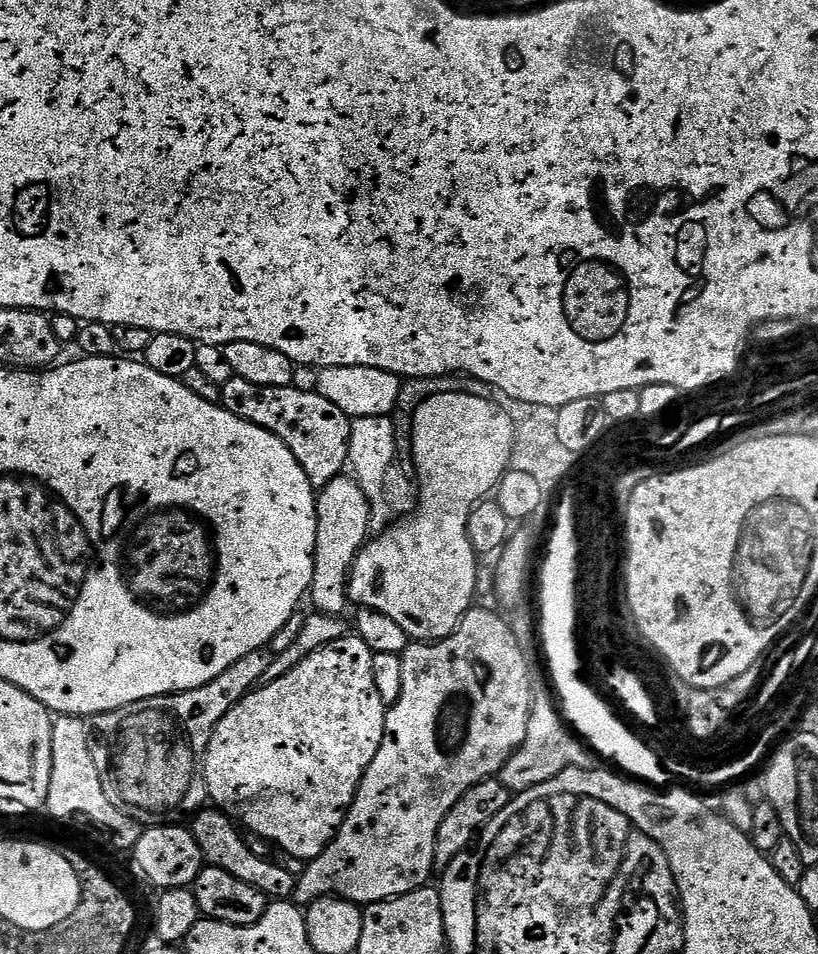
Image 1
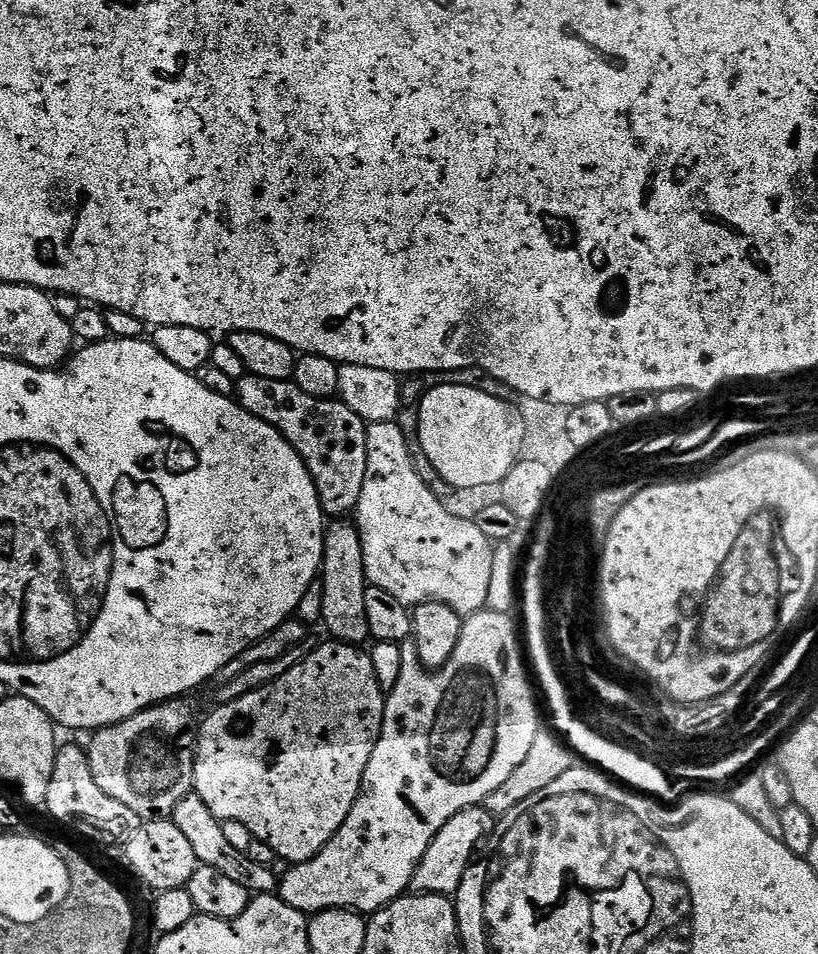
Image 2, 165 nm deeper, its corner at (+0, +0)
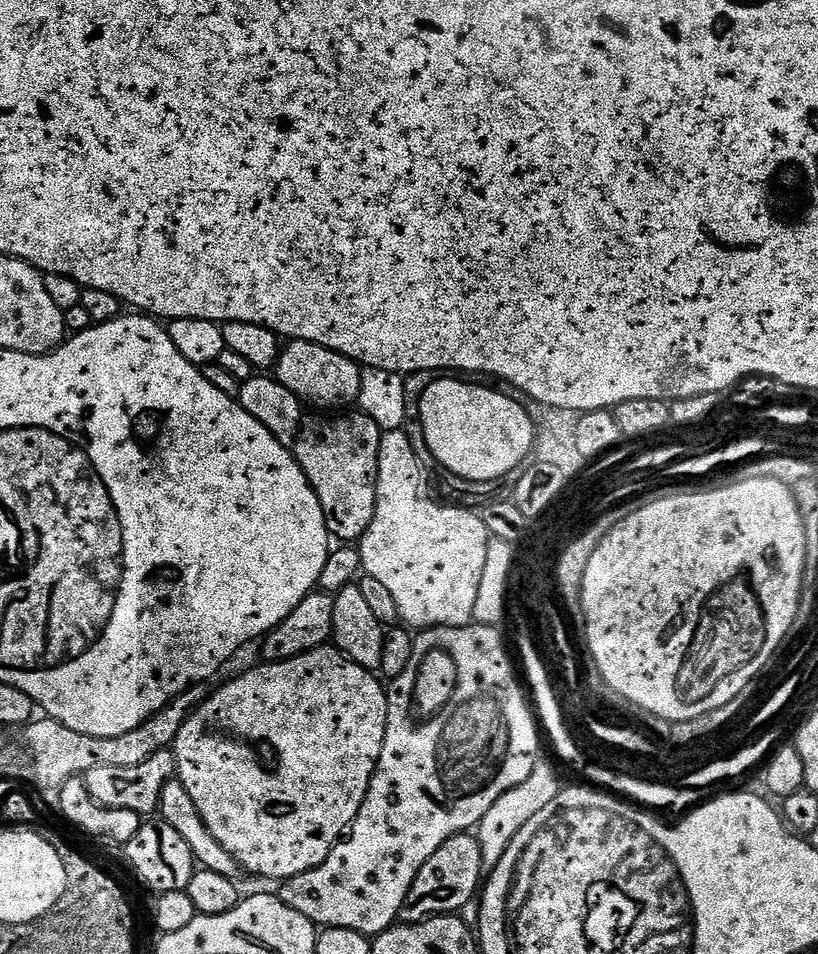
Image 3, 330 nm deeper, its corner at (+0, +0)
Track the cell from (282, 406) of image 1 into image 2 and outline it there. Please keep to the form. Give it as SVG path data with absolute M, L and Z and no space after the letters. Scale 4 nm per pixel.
M245 374L240 380L235 381L234 399L242 406L242 410L246 410L250 414L254 414L254 418L262 418L262 422L274 426L274 430L278 430L278 434L282 434L282 438L286 438L286 442L290 442L290 446L294 446L294 450L302 458L302 462L318 490L318 498L325 517L344 518L347 517L344 516L347 512L348 515L355 513L358 498L362 494L362 482L366 482L368 424L361 416L354 414L354 410L350 410L350 406L346 406L344 401L339 398L330 400L310 398L310 394L306 394L292 380L271 380L270 378L258 378L251 374Z

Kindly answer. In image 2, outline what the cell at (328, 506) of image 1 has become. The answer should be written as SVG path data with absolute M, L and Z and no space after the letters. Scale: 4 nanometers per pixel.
M332 522L327 525L324 533L324 562L322 565L322 610L321 621L328 627L333 641L342 644L363 645L363 640L369 639L368 623L366 622L366 590L370 586L364 579L364 559L362 558L362 538L360 532L352 522Z

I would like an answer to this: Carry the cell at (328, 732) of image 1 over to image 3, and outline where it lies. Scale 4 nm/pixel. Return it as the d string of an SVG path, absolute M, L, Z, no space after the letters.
M335 646L316 648L313 652L289 660L260 662L257 668L243 672L225 679L225 684L217 692L215 689L203 704L192 709L192 713L178 730L174 745L175 775L184 783L186 790L190 790L190 798L194 798L194 806L198 806L198 814L202 814L202 822L210 830L210 834L214 834L214 838L222 842L222 846L240 863L245 873L253 872L256 876L283 882L326 862L332 847L351 828L366 798L372 775L378 766L378 758L382 754L382 742L386 738L388 693L385 685L380 685L381 677L375 671L358 666Z

